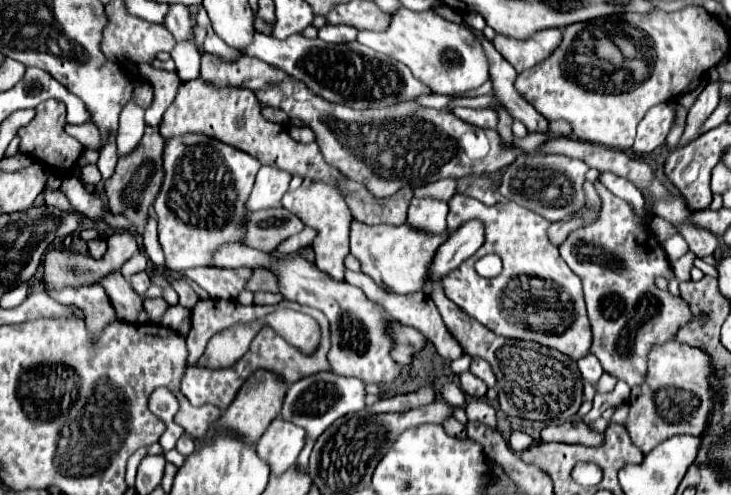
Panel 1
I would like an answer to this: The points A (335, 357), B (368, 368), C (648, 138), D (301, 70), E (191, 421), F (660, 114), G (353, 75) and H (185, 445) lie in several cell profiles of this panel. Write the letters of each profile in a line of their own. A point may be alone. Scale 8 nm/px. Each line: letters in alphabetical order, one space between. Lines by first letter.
A B
C F
D G
E
H

